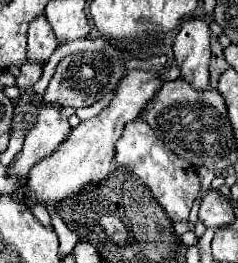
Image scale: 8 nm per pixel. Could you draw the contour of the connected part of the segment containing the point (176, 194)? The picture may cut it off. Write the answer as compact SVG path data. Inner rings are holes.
M137 119L125 127L121 139L117 141L115 163L127 165L151 189L153 197L161 203L161 207L165 209L173 223L187 221L189 211L201 189L201 177L195 173L191 165L187 165L187 161L179 159L173 151L169 151L145 121Z

